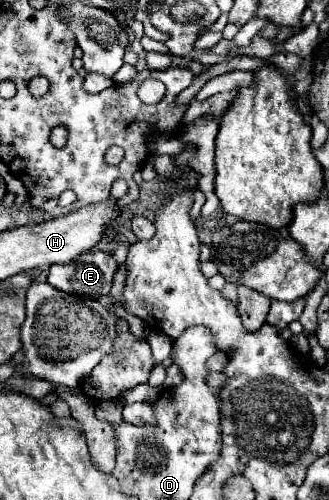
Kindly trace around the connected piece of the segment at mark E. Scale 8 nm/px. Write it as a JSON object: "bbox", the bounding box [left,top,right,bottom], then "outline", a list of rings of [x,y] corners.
{"bbox":[47,250,117,300],"outline":[[[93,250],[77,256],[77,260],[71,260],[69,264],[51,266],[47,282],[67,294],[99,300],[109,294],[115,272],[117,264],[113,256]]]}

